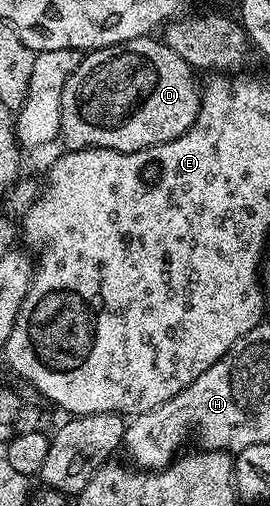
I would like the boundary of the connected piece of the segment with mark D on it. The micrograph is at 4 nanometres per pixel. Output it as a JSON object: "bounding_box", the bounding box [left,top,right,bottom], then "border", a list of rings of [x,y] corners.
{"bounding_box":[59,36,202,154],"border":[[[153,36],[132,38],[102,50],[88,51],[82,57],[79,68],[71,72],[59,95],[59,138],[61,134],[69,150],[103,148],[114,150],[116,154],[130,154],[175,140],[195,124],[202,91],[199,82],[197,86],[198,75],[183,56],[167,48],[164,40],[157,39],[156,42],[155,39]]]}

